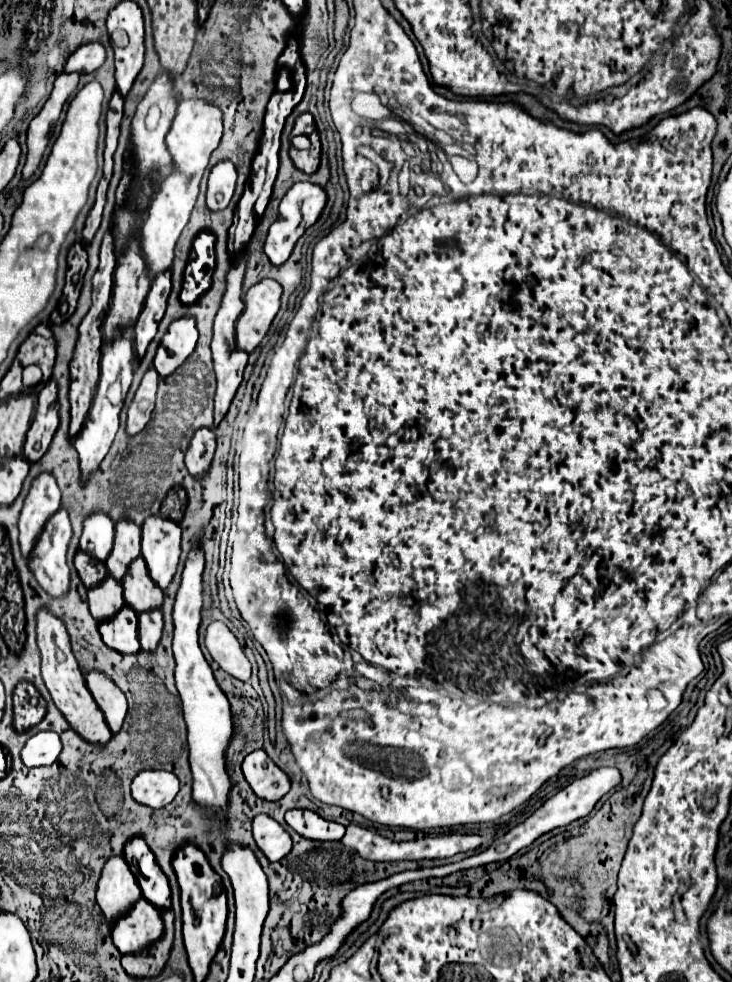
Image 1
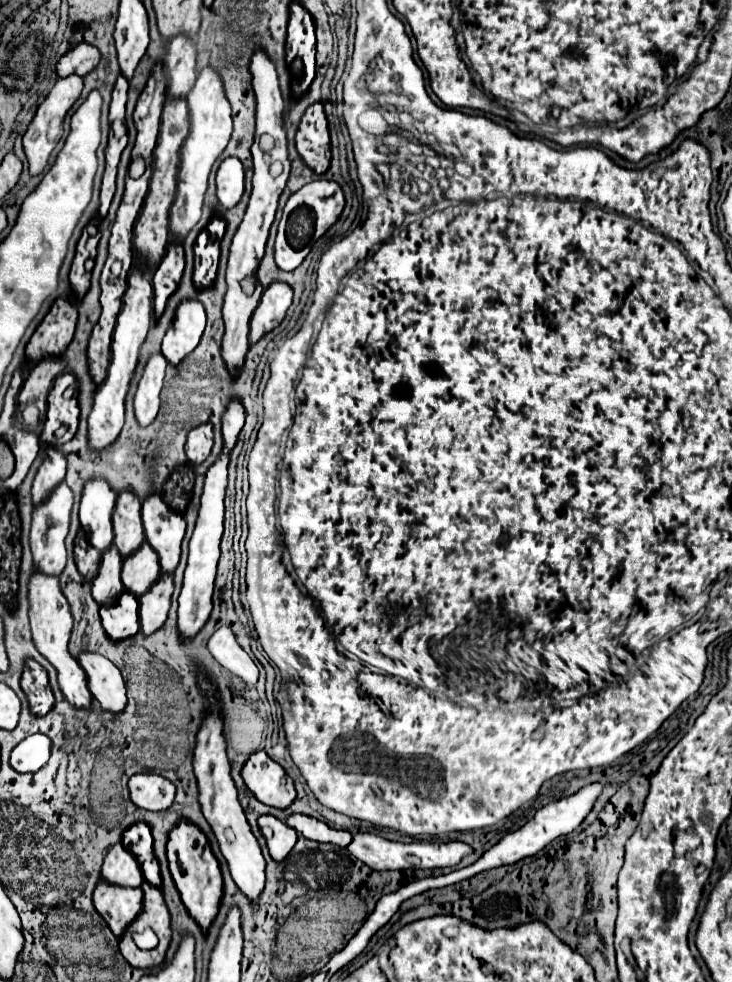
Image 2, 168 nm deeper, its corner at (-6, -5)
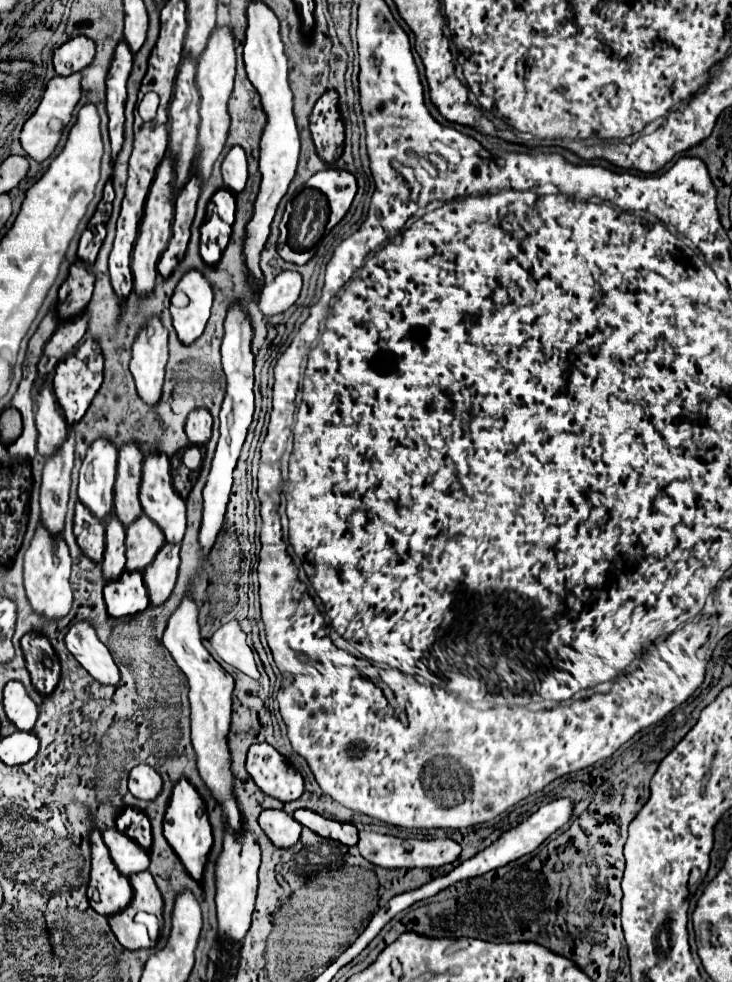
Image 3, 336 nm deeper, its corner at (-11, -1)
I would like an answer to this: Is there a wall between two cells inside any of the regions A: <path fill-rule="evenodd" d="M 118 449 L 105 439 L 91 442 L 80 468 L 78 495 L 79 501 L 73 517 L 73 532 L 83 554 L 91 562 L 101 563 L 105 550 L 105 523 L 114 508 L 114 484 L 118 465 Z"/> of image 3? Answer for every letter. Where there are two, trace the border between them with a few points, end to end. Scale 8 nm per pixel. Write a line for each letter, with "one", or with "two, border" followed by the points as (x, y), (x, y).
A: two, border (78, 501), (91, 512), (104, 523)

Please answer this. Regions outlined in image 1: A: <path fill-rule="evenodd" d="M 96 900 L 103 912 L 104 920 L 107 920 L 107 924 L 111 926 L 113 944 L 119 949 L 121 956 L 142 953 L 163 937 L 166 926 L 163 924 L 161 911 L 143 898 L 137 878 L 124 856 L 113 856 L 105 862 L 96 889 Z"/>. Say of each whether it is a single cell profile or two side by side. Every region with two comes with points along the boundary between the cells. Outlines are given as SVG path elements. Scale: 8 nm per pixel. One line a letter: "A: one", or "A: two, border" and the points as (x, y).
A: two, border (142, 898), (127, 913), (111, 927)

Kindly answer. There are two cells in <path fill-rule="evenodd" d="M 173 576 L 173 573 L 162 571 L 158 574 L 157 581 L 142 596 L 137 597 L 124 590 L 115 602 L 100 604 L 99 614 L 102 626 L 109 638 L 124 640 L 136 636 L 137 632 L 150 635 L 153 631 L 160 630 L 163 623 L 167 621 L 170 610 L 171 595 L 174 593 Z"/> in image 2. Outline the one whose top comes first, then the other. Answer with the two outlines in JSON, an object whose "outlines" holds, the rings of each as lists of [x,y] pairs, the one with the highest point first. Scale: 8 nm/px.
{"outlines":[[[[162,571],[157,581],[149,590],[138,597],[140,632],[145,635],[160,630],[167,621],[171,604],[171,595],[174,593],[173,573]]],[[[127,590],[112,603],[100,604],[103,629],[112,640],[124,640],[140,632],[139,600]]]]}

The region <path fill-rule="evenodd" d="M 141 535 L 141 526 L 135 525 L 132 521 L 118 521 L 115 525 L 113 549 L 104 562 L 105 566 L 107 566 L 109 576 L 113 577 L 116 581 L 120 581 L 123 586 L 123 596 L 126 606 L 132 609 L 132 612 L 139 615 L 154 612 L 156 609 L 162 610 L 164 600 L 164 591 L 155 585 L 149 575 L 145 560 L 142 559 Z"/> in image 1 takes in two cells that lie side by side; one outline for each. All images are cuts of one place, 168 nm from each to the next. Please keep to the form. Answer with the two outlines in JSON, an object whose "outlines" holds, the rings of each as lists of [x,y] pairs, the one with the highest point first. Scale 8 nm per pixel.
{"outlines":[[[[122,520],[115,525],[115,540],[109,557],[105,560],[105,566],[109,576],[116,581],[121,581],[129,565],[141,556],[141,526],[132,521]]],[[[142,556],[136,557],[135,561],[129,565],[127,575],[120,583],[123,586],[126,606],[132,609],[132,612],[142,615],[154,612],[156,609],[162,610],[164,591],[151,579]]]]}

